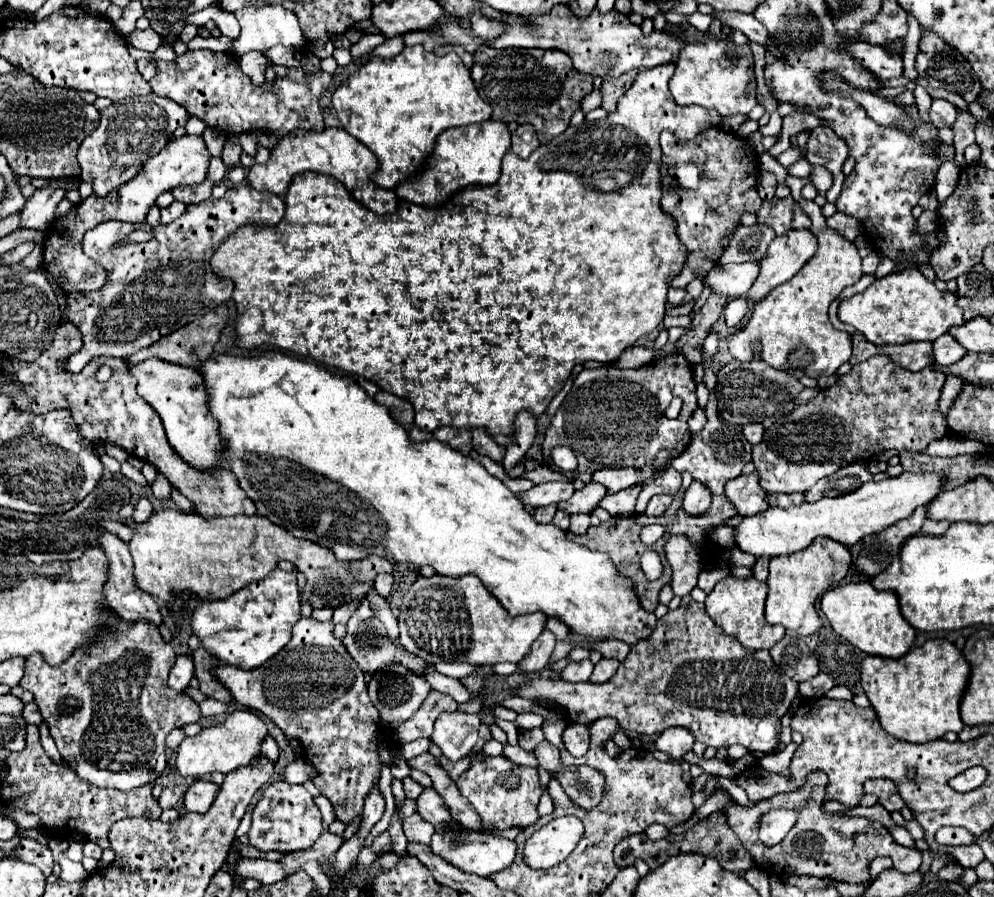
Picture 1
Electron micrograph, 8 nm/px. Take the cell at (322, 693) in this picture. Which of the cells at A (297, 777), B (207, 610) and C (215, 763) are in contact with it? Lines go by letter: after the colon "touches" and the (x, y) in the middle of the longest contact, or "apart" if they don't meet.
A: touches (311, 765)
B: touches (268, 659)
C: touches (245, 708)

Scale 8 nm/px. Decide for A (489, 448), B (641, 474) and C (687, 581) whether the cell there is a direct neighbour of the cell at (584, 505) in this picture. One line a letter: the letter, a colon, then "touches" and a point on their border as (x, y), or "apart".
A: apart
B: touches (602, 484)
C: apart

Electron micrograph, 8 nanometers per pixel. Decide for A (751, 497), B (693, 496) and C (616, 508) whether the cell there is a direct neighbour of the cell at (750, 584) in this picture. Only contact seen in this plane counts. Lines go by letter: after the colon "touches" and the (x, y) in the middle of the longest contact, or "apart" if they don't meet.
A: apart
B: apart
C: apart

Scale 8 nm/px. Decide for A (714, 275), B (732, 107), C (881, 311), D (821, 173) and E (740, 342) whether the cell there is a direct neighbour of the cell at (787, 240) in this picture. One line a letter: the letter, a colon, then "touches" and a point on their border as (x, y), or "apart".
A: touches (755, 280)
B: apart
C: apart
D: apart
E: touches (799, 270)

